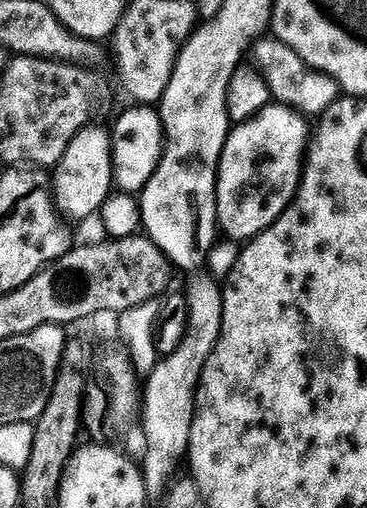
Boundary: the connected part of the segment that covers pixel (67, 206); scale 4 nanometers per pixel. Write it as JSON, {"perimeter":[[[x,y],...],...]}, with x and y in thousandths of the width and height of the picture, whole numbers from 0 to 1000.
{"perimeter":[[[267,244],[221,258],[177,291],[161,325],[147,329],[150,398],[163,417],[199,431],[232,433],[272,415],[292,390],[308,382],[311,323],[305,319],[305,266]]]}

